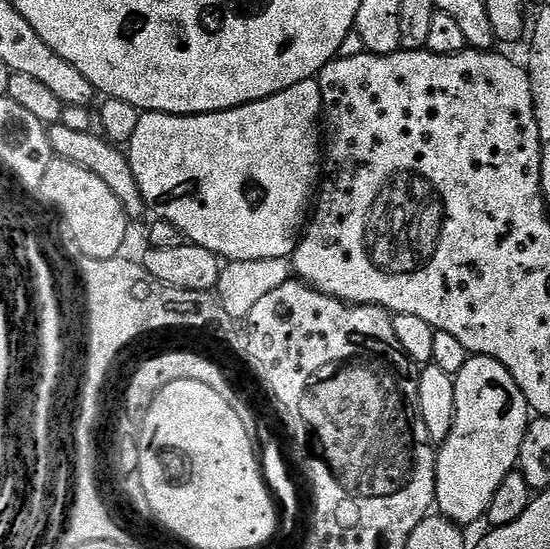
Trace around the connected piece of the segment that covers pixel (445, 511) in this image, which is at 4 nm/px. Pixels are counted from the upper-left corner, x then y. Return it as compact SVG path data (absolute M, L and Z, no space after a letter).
M470 355L464 369L454 376L454 420L450 435L436 451L438 468L436 469L436 507L445 518L453 523L467 525L485 520L488 505L496 497L496 489L504 485L504 477L514 472L520 457L520 445L524 442L524 433L528 429L532 412L520 385L512 381L512 373L492 357Z

